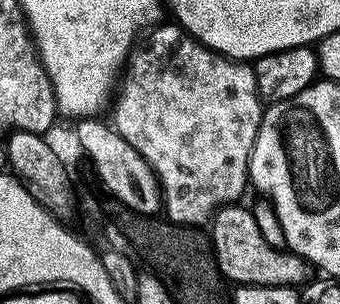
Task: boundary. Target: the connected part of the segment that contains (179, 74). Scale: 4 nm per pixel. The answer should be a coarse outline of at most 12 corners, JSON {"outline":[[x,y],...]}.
{"outline":[[178,23],[128,55],[113,126],[166,218],[248,190],[265,103],[250,62]]}

